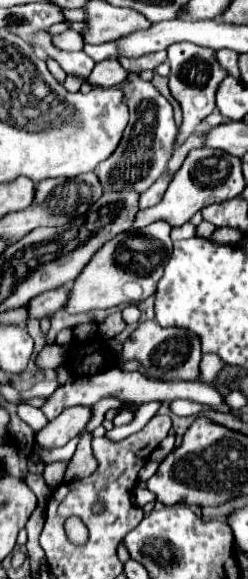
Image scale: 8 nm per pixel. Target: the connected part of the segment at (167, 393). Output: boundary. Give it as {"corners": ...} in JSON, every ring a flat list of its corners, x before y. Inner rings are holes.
{"corners":[[203,354,203,360,201,360,201,376,203,378,197,384,195,382,157,382,157,380,149,380,149,378,141,376,139,372,127,372,125,374,119,368,103,370,103,374,95,374,95,378,71,376,65,386,57,388,51,396,47,396,47,400,41,406,41,410,43,410,43,414,49,420,53,420,53,418,57,418,63,412,63,408,76,405,93,406,100,399,110,396,119,400,131,400,131,402,137,402,137,404,145,404,145,402,151,402,151,400,165,402,165,400,185,398,185,400,209,406,213,410,219,410,219,412,231,412,231,408,225,404,223,396,209,386,209,382,215,380,215,374,219,372,219,366,223,366,223,362,221,362,221,358,217,354]]}

